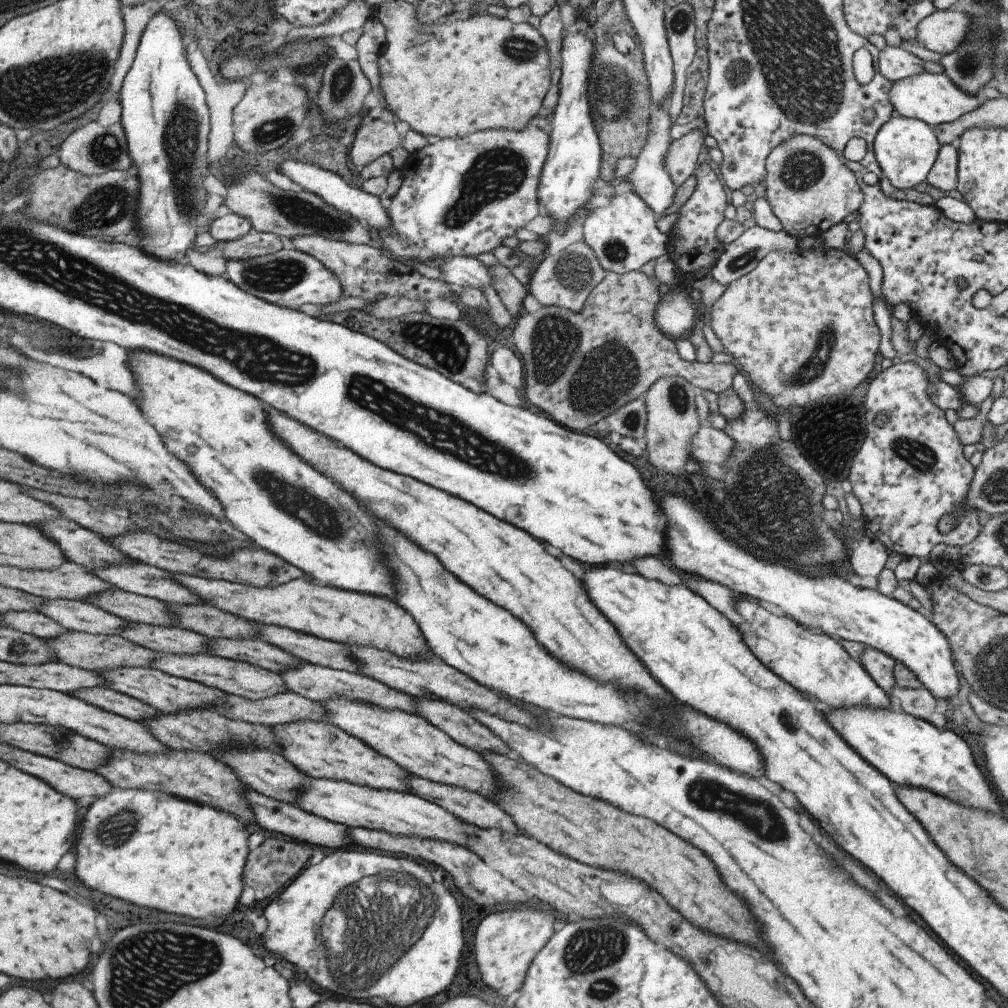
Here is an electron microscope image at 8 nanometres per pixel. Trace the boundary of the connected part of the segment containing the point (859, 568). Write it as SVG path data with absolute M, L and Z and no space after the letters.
M863 537L848 556L849 566L857 576L874 576L884 569L888 550L878 541Z

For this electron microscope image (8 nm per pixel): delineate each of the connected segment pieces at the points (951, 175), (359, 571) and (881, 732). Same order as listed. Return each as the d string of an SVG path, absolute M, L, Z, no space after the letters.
M956 144L940 145L933 166L931 166L931 170L927 173L924 181L929 186L934 186L939 190L943 190L943 192L949 192L949 190L955 188L956 168Z
M129 350L127 368L135 374L133 382L139 392L137 400L143 404L143 412L147 412L147 420L151 420L155 432L159 432L163 446L171 450L175 458L183 460L191 468L191 474L195 474L215 500L223 504L223 514L233 528L251 538L259 548L287 560L305 574L309 572L317 582L341 590L393 598L391 576L383 568L381 556L375 550L375 526L369 516L357 508L349 494L315 472L308 462L303 462L299 455L295 456L285 443L272 435L261 402L255 400L255 396L243 394L191 364L167 356L155 356L153 352Z
M861 705L837 709L825 718L847 742L847 746L851 746L859 756L863 756L863 760L867 760L867 764L879 770L893 784L927 788L929 792L955 800L957 804L963 802L967 808L981 808L999 816L1003 814L993 790L973 762L969 746L962 737L947 728L935 728L926 720L904 712L870 709Z

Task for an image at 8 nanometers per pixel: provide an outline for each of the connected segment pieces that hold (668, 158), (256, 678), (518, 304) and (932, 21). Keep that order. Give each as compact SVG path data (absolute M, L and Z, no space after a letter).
M689 132L669 143L664 152L664 169L676 187L694 174L704 137L699 132Z
M162 653L152 662L149 668L157 669L165 674L182 679L195 681L208 687L215 687L226 694L243 697L250 701L289 692L285 681L278 674L246 662L234 661L213 654L170 655Z
M495 265L487 267L492 276L491 286L494 288L501 304L510 316L517 316L524 312L522 302L525 296L529 293L527 288L521 285L516 278L513 277L512 271L503 265Z
M936 9L917 23L915 42L944 55L953 52L964 41L971 25L964 12Z

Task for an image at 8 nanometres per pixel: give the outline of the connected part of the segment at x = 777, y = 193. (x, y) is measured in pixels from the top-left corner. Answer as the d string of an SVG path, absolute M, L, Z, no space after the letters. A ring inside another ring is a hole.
M793 135L777 145L765 159L765 199L771 212L778 218L783 231L802 240L805 237L821 236L830 226L853 214L861 204L863 195L854 174L840 160L839 154L827 148L820 140L807 135Z

